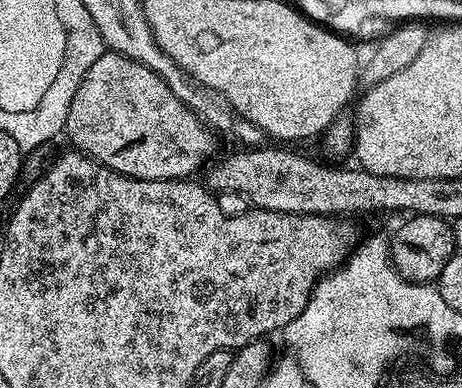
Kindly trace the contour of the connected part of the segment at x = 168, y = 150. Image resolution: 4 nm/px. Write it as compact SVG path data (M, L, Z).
M108 50L82 78L66 114L64 133L76 151L138 180L188 179L216 155L216 133L173 94L158 74Z

